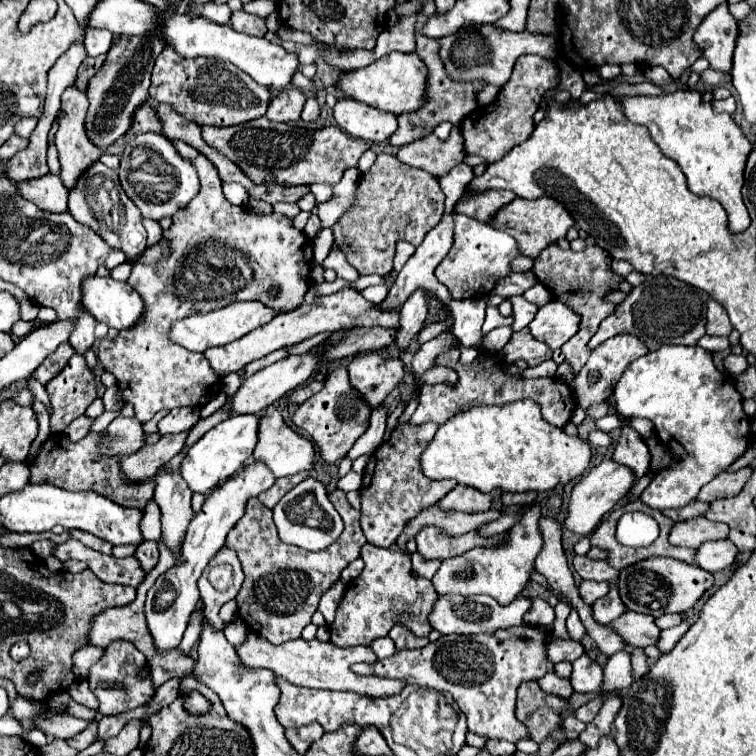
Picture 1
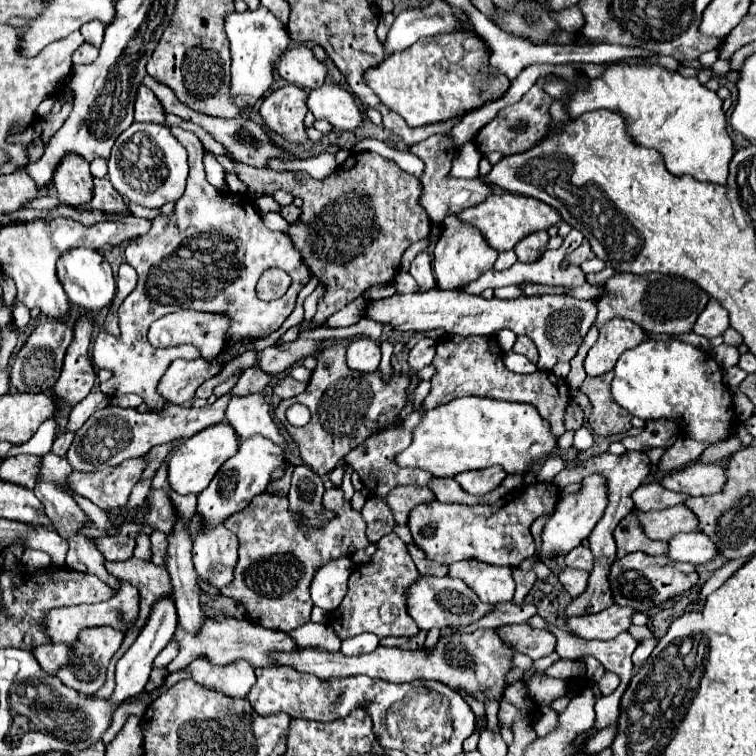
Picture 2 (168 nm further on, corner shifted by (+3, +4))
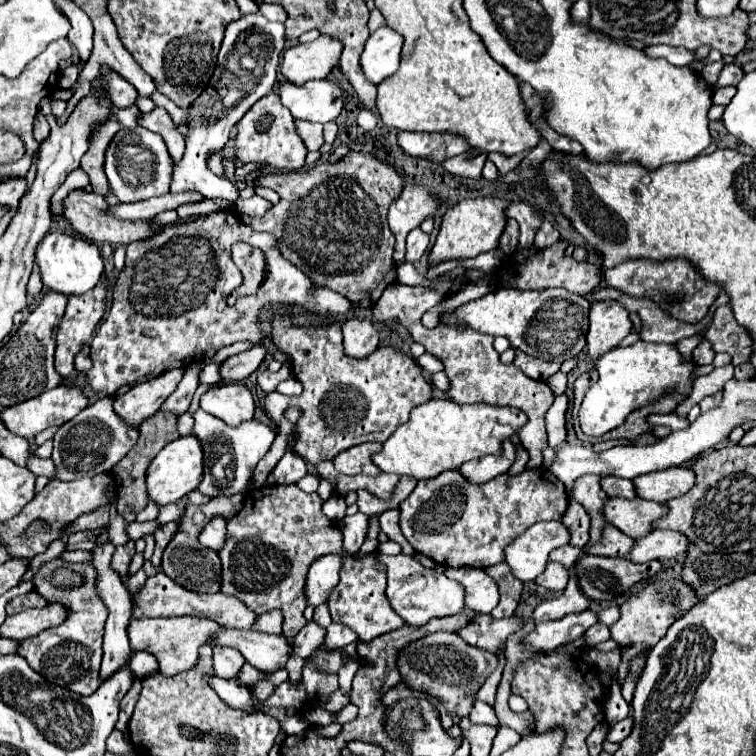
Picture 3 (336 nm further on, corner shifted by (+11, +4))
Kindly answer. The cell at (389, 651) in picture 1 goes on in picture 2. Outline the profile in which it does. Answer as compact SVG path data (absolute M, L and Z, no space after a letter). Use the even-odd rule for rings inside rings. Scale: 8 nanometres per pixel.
M364 632L360 636L354 636L352 640L344 640L342 642L342 652L346 656L358 656L358 654L366 654L372 652L376 646L380 644L380 638L376 634Z

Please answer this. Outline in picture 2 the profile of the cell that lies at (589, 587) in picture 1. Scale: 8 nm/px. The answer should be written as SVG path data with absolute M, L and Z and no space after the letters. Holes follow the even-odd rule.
M566 568L564 572L560 572L560 582L566 588L566 592L572 598L578 598L580 594L584 594L584 590L588 588L588 578L590 574L584 570L576 570L576 568Z

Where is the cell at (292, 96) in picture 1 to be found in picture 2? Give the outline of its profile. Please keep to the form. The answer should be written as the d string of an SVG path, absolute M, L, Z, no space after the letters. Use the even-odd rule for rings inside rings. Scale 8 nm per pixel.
M286 84L274 90L262 102L260 114L264 118L264 124L274 132L284 134L288 142L312 148L312 140L308 140L304 130L304 116L308 112L306 98L308 98L306 90Z

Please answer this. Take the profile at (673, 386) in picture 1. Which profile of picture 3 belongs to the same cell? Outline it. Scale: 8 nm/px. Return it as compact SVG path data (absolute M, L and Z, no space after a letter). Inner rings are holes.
M636 342L628 348L614 348L602 354L594 366L600 374L598 382L586 392L578 418L580 428L586 436L602 436L614 428L618 428L626 416L650 402L658 400L672 392L692 392L692 378L690 372L696 368L692 362L682 362L674 344L650 344L650 342Z

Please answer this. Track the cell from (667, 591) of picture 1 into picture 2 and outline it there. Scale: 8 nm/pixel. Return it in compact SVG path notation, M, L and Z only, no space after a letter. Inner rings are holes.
M632 552L624 558L614 560L610 568L610 588L618 606L630 606L636 612L650 612L652 606L688 594L698 582L698 572L692 564L670 560L668 556L648 556L644 552Z

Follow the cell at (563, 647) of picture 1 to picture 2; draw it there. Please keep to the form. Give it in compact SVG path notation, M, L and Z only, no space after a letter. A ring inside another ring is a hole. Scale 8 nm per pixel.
M512 624L498 628L498 632L504 636L506 644L512 644L516 652L530 656L532 660L548 656L556 650L556 638L548 630L536 630L528 624Z

